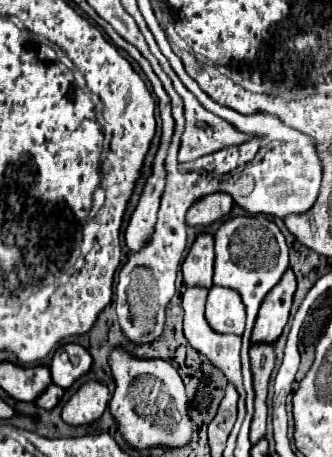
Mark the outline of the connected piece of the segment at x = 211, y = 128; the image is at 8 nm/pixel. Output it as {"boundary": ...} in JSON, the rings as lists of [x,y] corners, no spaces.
{"boundary":[[[177,75],[171,77],[173,85],[175,85],[175,91],[181,95],[183,103],[185,103],[185,131],[181,135],[181,145],[179,145],[179,163],[185,163],[185,161],[193,161],[193,159],[199,159],[203,155],[209,155],[213,151],[219,151],[223,147],[229,147],[229,145],[239,145],[243,141],[247,141],[247,135],[239,133],[237,129],[233,129],[233,125],[229,125],[227,121],[223,121],[221,117],[209,113],[197,99],[195,95],[181,83],[181,79]]]}

